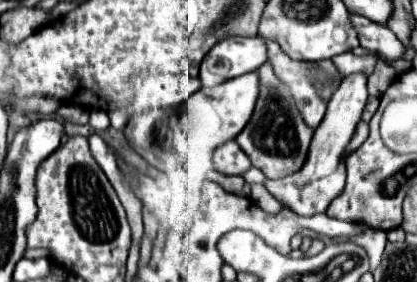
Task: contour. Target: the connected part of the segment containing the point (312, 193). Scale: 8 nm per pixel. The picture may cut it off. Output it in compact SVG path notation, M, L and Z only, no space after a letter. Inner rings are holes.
M363 74L345 76L339 90L333 94L331 102L327 104L323 122L319 124L319 128L313 134L311 150L309 150L303 170L299 170L299 174L287 176L287 178L265 180L263 186L281 204L289 206L299 216L323 214L327 210L327 206L331 204L331 198L335 198L335 194L339 194L339 190L343 190L343 182L345 182L345 154L343 152L355 132L355 126L361 118L365 102L367 102L367 78Z

